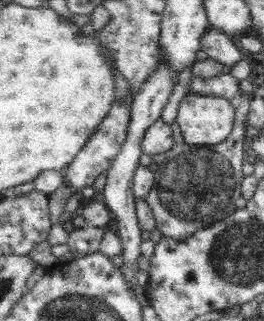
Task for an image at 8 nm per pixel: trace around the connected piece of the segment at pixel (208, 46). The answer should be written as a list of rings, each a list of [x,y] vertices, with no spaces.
[[[213,27],[207,28],[207,32],[201,38],[201,43],[201,50],[209,58],[227,67],[232,67],[245,56],[235,46],[234,37],[222,34]]]

